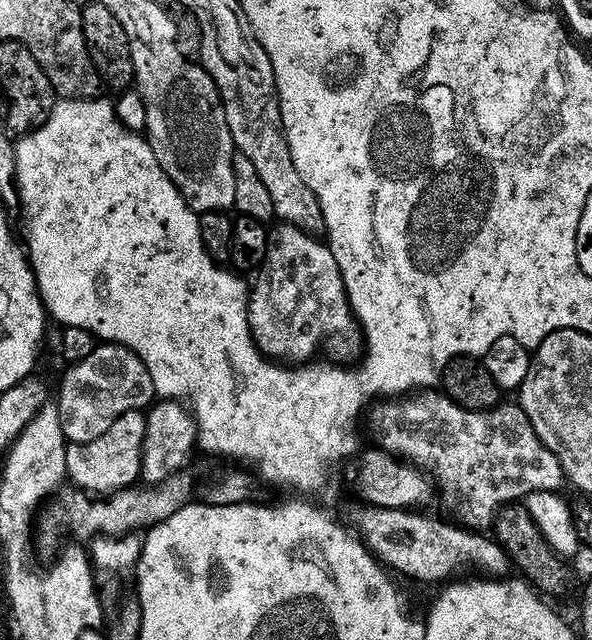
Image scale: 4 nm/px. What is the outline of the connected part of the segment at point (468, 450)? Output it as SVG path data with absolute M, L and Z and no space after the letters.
M500 404L485 413L474 413L471 409L463 409L457 405L456 415L445 419L445 439L441 455L445 457L444 475L454 475L456 479L463 479L467 485L479 485L489 497L498 503L519 503L531 493L559 493L565 485L563 468L559 458L551 449L547 449L533 431L533 423L525 415L525 411L518 404Z

